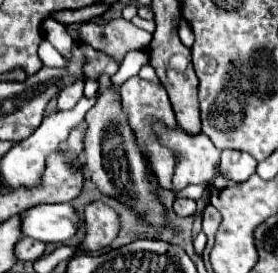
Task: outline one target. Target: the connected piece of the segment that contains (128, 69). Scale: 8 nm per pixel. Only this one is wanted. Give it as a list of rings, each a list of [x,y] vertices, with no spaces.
[[[140,50],[129,51],[121,63],[120,69],[111,77],[112,86],[119,89],[130,77],[138,75],[144,64],[149,62],[147,52]]]

